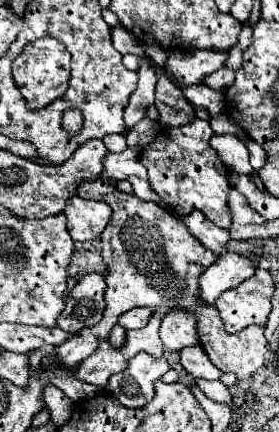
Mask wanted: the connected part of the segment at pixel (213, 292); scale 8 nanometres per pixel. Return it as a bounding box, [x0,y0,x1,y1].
[199,251,259,305]

